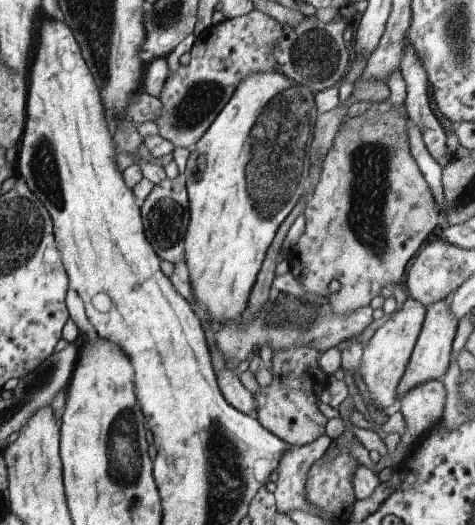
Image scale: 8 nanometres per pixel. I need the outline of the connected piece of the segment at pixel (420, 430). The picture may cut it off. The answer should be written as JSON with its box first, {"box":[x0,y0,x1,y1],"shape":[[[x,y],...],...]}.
{"box":[373,380,446,476],"shape":[[[430,380],[423,384],[417,385],[400,400],[400,411],[406,420],[406,432],[401,436],[398,446],[394,448],[394,452],[388,452],[384,457],[381,457],[376,464],[373,474],[378,476],[379,472],[388,468],[393,468],[396,464],[400,464],[404,460],[407,451],[412,448],[414,442],[424,435],[430,428],[442,421],[443,412],[446,402],[446,392],[442,381]]]}

